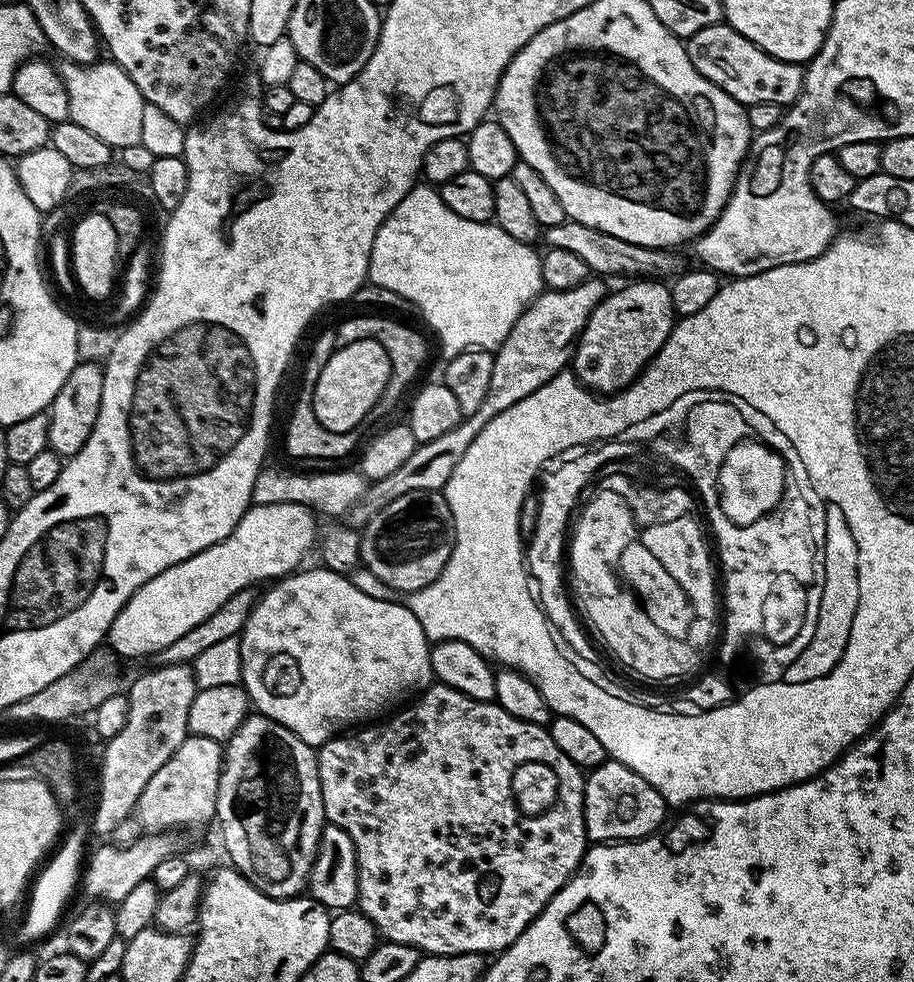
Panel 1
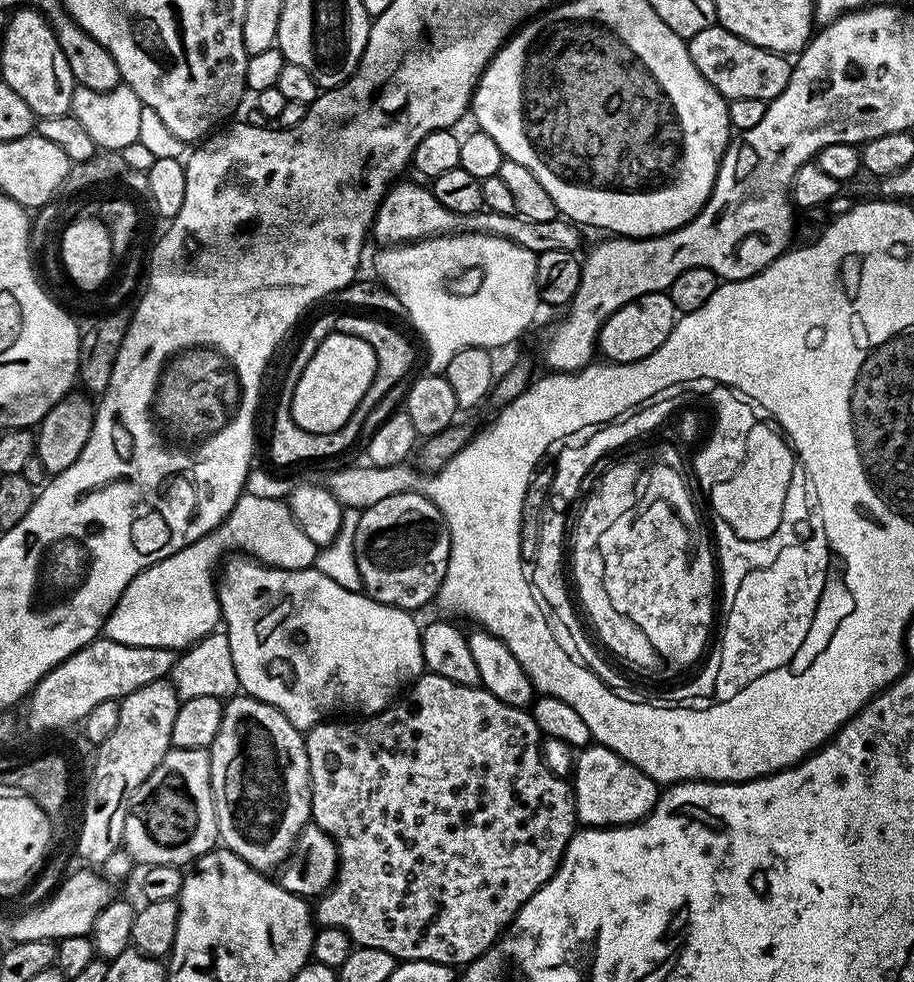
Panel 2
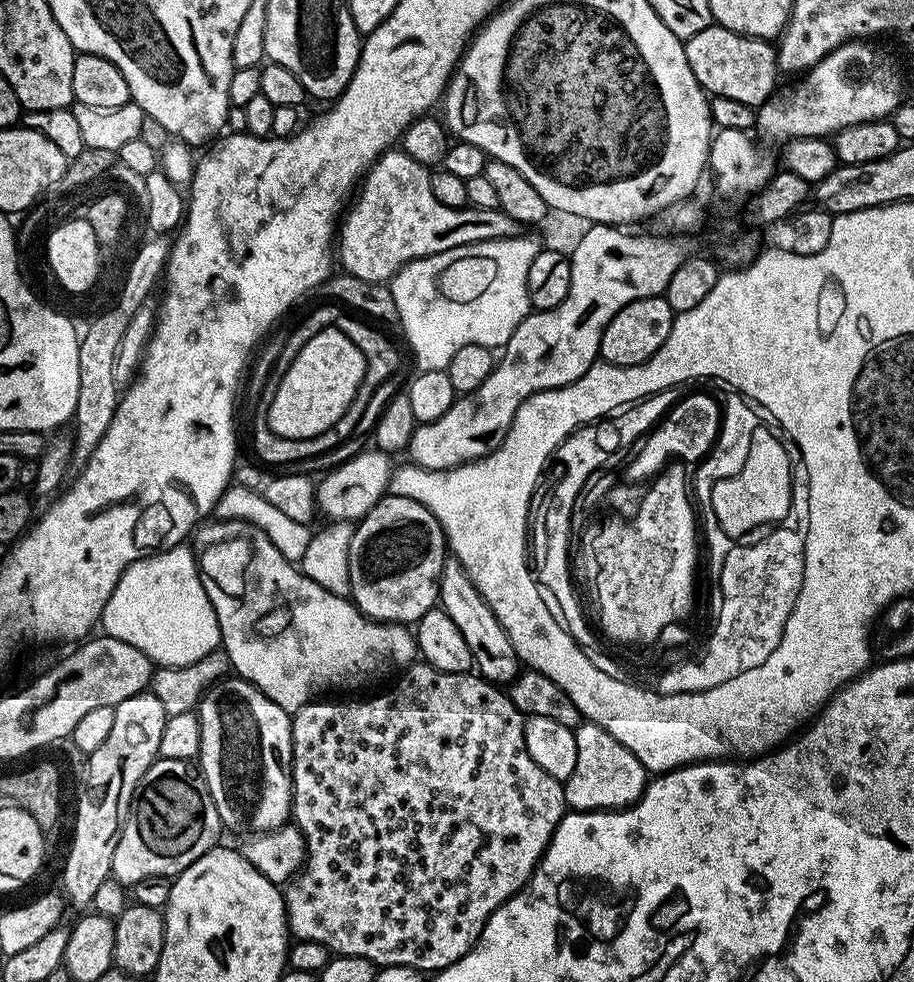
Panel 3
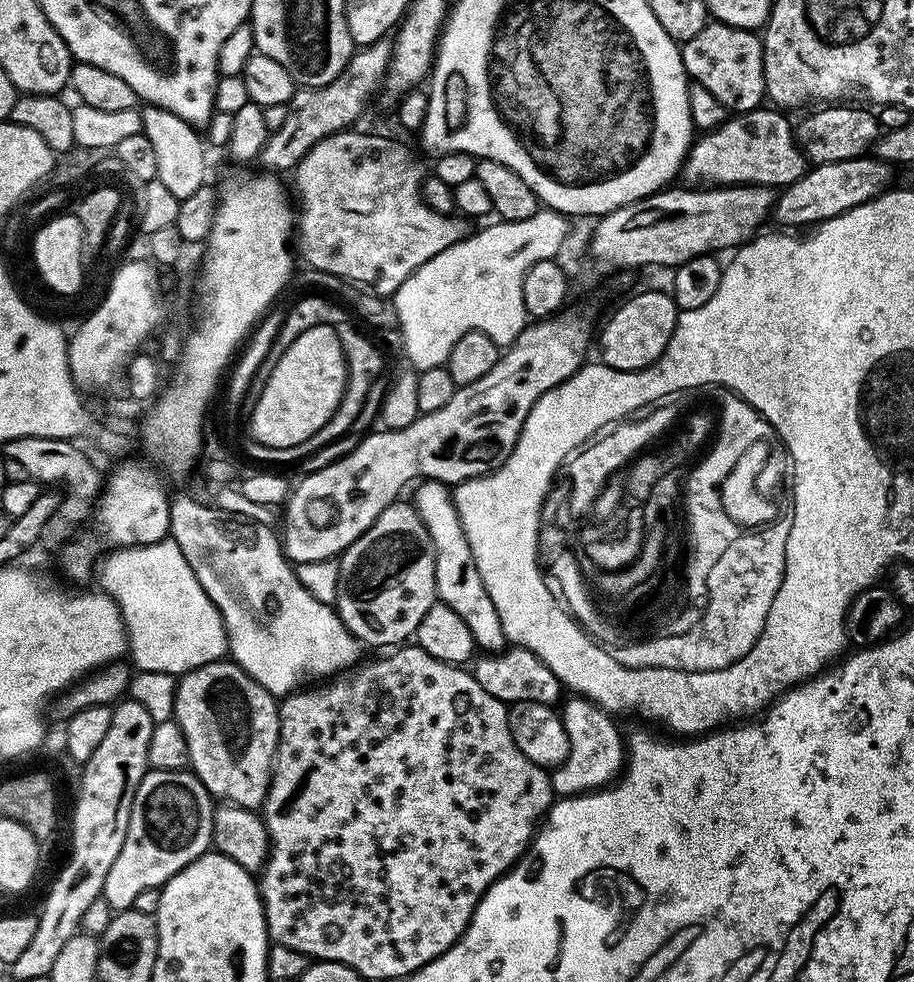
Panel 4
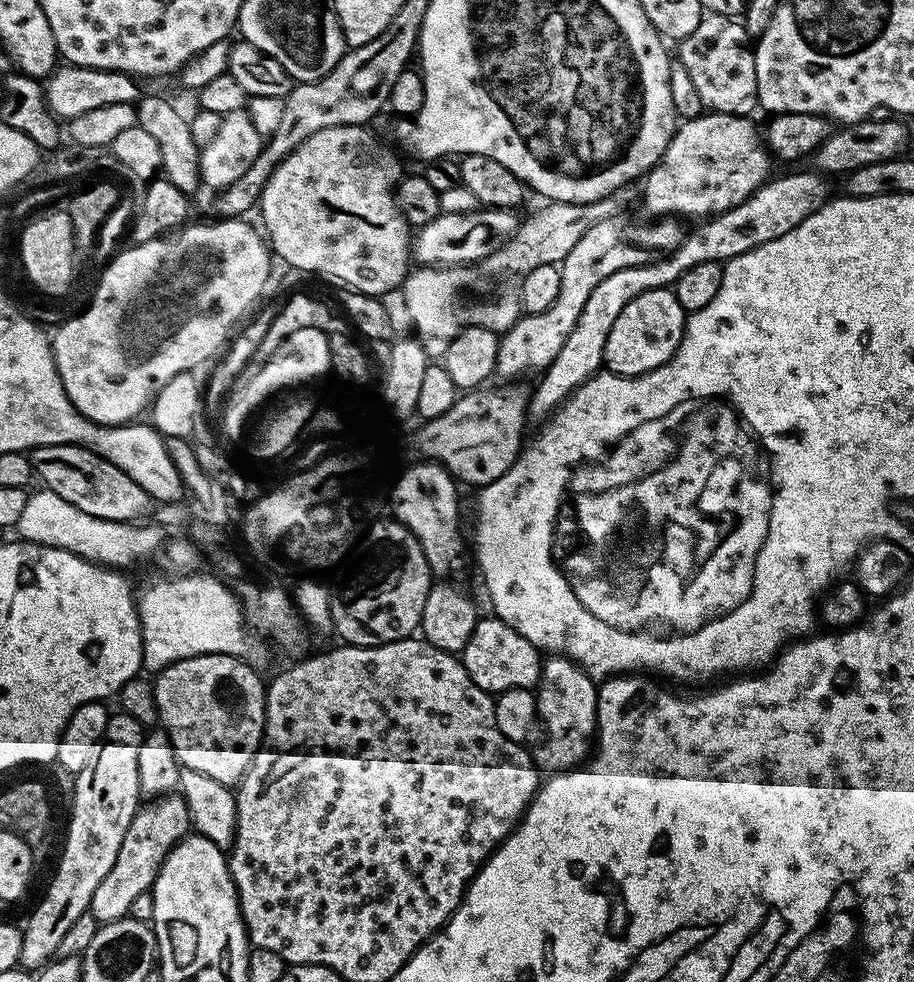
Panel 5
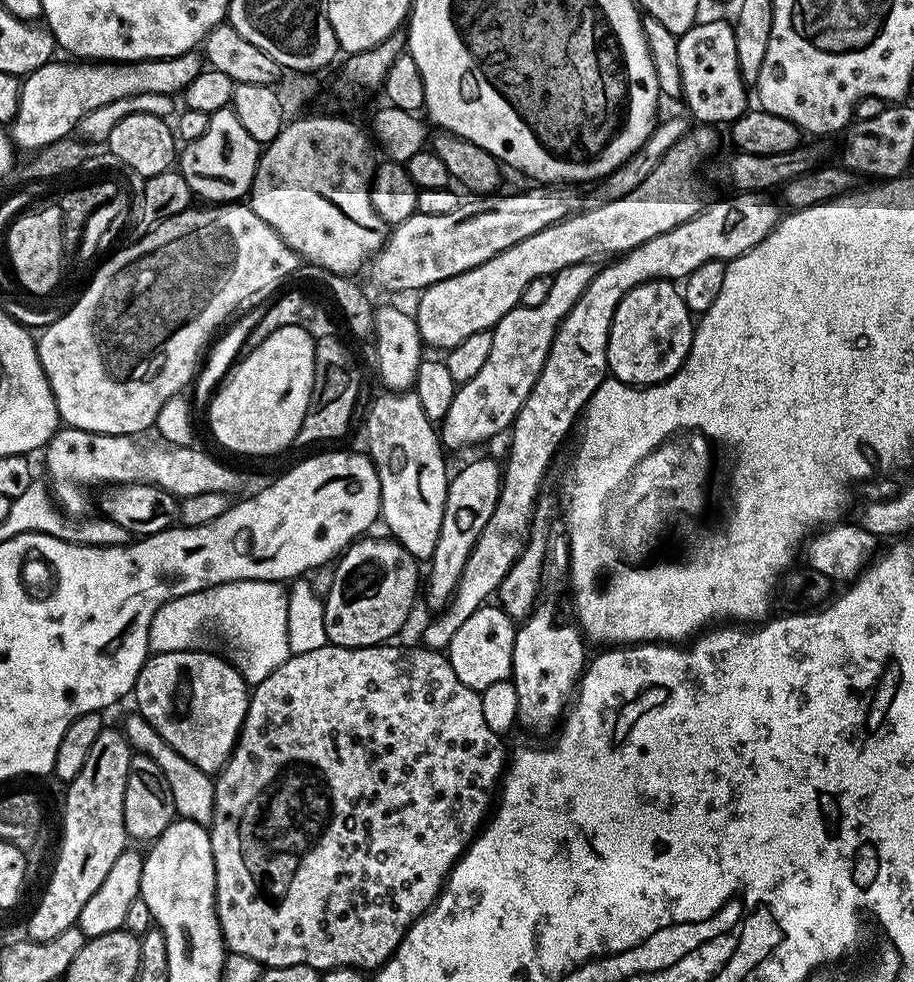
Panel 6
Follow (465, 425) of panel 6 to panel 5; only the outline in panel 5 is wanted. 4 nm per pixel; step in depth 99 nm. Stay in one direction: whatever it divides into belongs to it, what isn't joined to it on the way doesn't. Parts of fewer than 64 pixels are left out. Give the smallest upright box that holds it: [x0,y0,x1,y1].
[495,214,686,382]

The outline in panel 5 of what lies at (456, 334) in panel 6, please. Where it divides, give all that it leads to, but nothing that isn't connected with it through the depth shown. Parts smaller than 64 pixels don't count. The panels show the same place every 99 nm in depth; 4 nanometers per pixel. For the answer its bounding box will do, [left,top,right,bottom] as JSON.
[642,110,774,218]

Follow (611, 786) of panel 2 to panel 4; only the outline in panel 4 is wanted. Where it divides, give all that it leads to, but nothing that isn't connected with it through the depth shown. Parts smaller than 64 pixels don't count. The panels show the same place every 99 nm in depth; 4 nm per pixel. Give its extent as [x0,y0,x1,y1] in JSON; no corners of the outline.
[550,694,626,798]

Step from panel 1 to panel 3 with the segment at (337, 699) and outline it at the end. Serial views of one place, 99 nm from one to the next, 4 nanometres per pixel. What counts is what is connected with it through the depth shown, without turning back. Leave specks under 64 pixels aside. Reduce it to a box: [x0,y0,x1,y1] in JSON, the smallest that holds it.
[194,518,418,714]

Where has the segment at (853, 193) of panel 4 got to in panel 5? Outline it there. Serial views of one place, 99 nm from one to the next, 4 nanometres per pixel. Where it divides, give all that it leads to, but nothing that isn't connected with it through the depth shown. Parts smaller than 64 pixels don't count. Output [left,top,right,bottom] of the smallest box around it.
[528,170,830,421]

